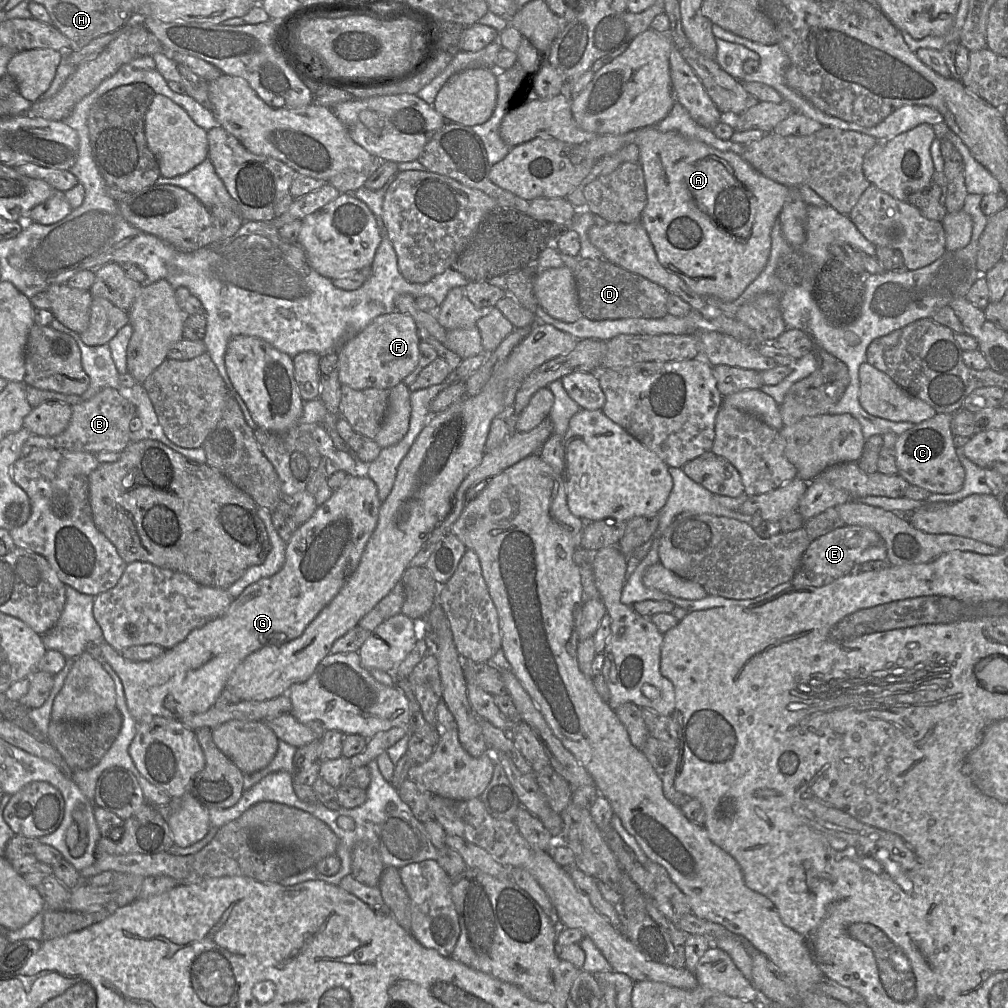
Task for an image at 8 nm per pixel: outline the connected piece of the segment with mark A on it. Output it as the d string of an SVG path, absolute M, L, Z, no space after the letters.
M657 125L620 135L599 135L589 142L579 144L576 154L581 155L583 160L599 160L619 152L629 144L636 144L639 148L639 163L647 192L647 204L641 222L659 262L705 299L716 298L723 302L736 300L767 264L771 249L771 229L790 188L763 176L735 152L720 151L676 131L661 132Z

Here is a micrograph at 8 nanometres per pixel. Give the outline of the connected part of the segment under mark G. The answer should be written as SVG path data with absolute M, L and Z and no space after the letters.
M348 476L345 482L332 492L330 498L317 506L313 515L292 532L286 544L282 568L274 575L248 585L233 599L222 615L191 631L182 642L166 649L154 659L138 662L125 659L105 641L99 642L101 659L108 662L120 678L128 710L137 723L155 716L180 721L185 717L206 712L214 707L217 698L225 689L229 676L249 654L265 645L280 645L299 637L357 569L377 526L381 504L377 486L372 479L368 476Z

